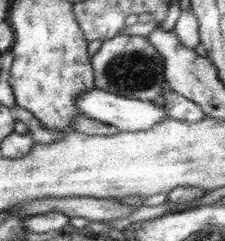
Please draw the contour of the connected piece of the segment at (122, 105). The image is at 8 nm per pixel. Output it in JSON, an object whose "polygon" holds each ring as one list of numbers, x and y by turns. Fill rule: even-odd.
{"polygon":[[98,88,84,93,78,101,76,106,80,108,82,115,91,117,92,119,112,124,117,127,120,132,122,131,146,131,156,123,166,119,166,108,162,105,154,105,152,100,137,100,127,98,121,95,110,93]]}

